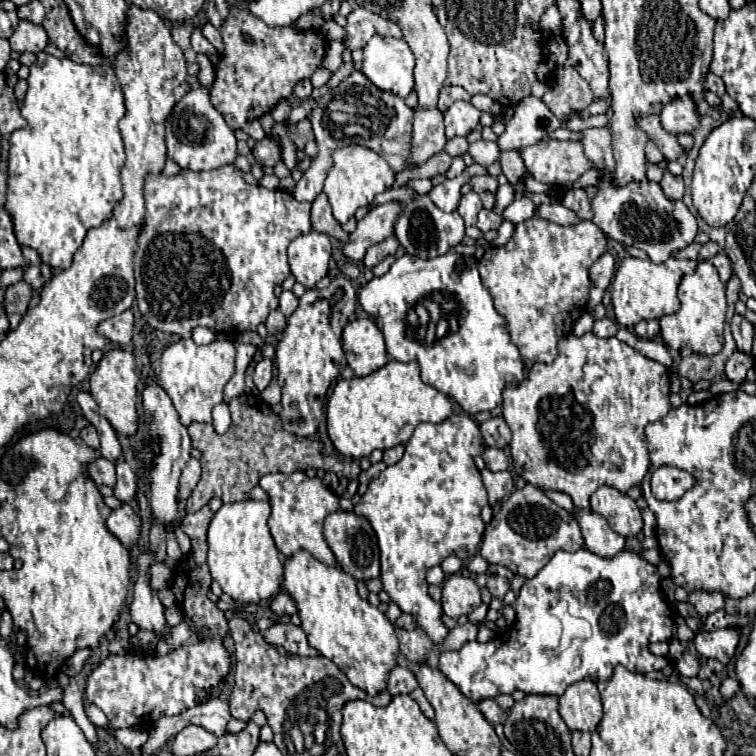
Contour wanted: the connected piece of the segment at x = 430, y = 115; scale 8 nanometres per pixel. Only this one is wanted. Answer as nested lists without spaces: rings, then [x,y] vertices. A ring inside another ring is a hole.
[[[439,109],[433,111],[415,111],[415,123],[413,123],[413,141],[411,141],[411,153],[407,157],[407,163],[411,167],[423,165],[431,155],[439,153],[445,147],[443,139],[443,113]]]

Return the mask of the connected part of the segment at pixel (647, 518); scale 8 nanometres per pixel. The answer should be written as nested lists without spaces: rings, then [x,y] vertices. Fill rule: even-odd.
[[[645,507],[641,513],[643,513],[642,533],[645,537],[649,537],[655,533],[657,521],[655,521],[655,515],[653,515],[653,513],[651,513],[647,507]]]

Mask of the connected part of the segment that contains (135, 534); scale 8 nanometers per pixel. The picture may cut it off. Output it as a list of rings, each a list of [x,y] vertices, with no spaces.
[[[123,503],[109,515],[107,527],[125,547],[133,547],[141,535],[141,519],[129,503]]]

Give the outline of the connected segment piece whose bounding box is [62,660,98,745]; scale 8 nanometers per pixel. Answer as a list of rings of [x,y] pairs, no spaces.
[[[90,661],[86,662],[84,669],[76,677],[70,677],[71,689],[64,689],[62,703],[70,710],[71,716],[83,731],[86,739],[92,745],[96,745],[98,742],[96,728],[87,717],[83,702],[87,679],[93,667]]]

